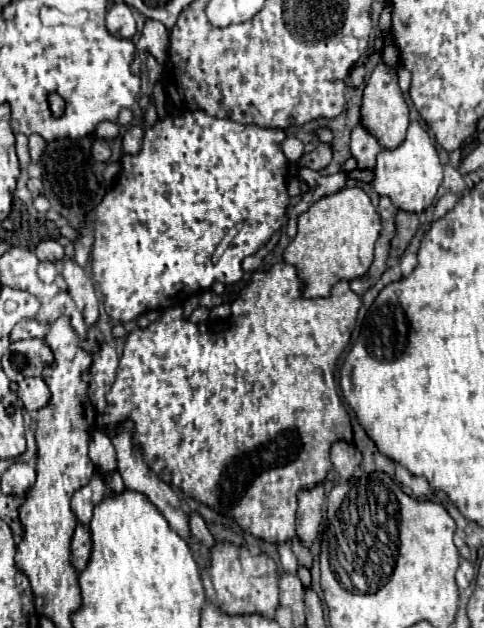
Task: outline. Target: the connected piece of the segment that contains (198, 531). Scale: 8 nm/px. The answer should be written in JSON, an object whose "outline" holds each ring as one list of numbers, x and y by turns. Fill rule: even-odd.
{"outline":[[188,511,187,513,190,517,191,534,207,548,213,547,216,541,209,532,205,520,195,511]]}

